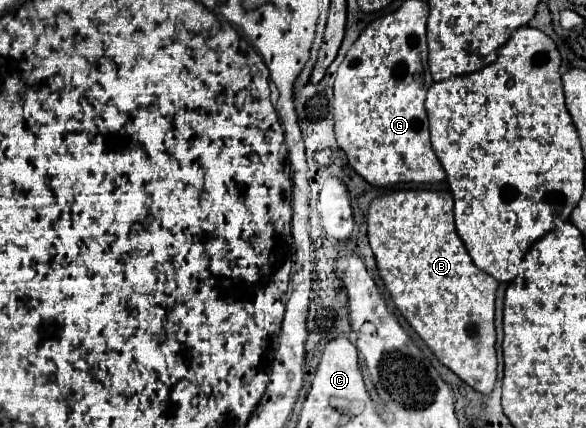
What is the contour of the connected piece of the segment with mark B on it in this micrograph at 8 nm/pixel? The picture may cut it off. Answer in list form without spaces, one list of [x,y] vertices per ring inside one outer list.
[[[398,190],[378,196],[368,210],[368,240],[376,256],[380,278],[384,280],[396,308],[426,342],[434,356],[456,376],[482,394],[490,394],[496,384],[496,330],[494,298],[498,282],[472,264],[454,226],[454,198],[450,192]]]

